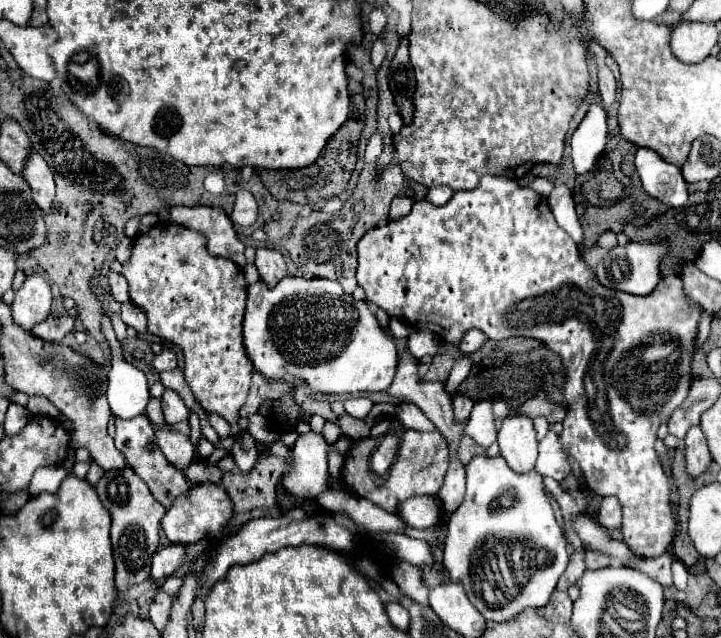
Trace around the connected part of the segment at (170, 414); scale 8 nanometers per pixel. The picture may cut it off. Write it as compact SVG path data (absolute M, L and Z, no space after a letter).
M166 390L162 394L162 410L164 410L164 418L170 426L188 420L188 406L184 404L184 400L174 392L174 390Z

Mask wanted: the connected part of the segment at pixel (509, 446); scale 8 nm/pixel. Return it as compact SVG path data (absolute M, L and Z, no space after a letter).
M514 412L512 418L506 418L498 432L500 454L516 474L526 474L534 468L538 456L536 430L530 418Z

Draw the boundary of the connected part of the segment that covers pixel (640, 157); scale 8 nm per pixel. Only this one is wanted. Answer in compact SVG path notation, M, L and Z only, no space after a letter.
M639 147L634 164L646 194L664 202L666 206L684 206L688 200L686 180L678 166L664 162L654 150Z

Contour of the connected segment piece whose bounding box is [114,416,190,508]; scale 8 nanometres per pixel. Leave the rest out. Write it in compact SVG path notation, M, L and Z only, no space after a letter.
M138 416L138 418L130 418L130 420L120 420L116 418L116 434L114 434L114 442L116 448L126 456L126 462L132 466L132 470L136 470L140 474L140 478L148 484L152 496L164 506L170 508L172 502L188 492L188 484L186 484L186 476L174 468L166 456L162 454L162 450L158 448L158 442L154 438L150 420L146 416Z

